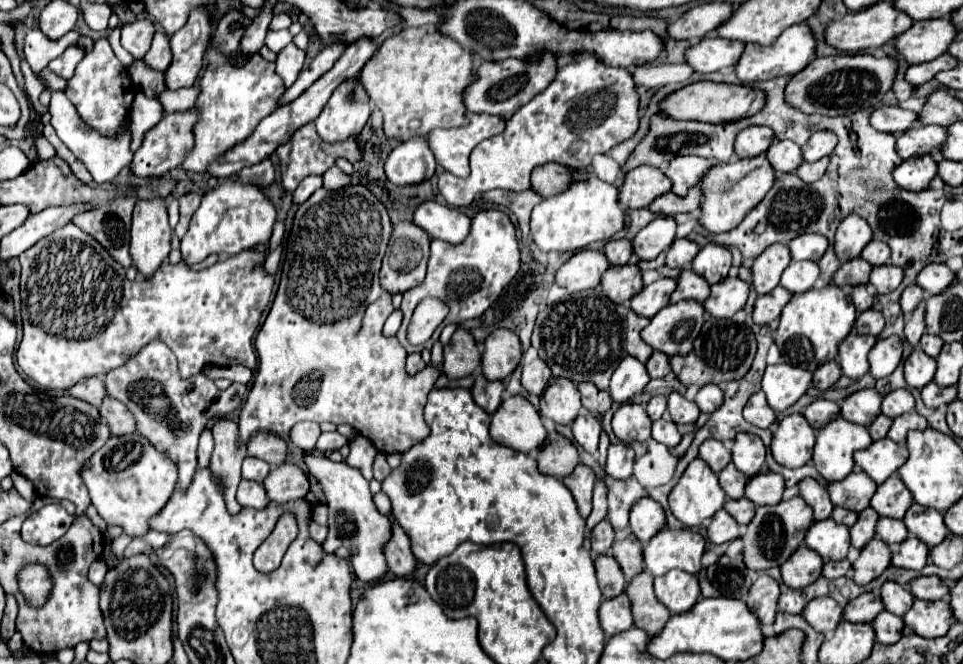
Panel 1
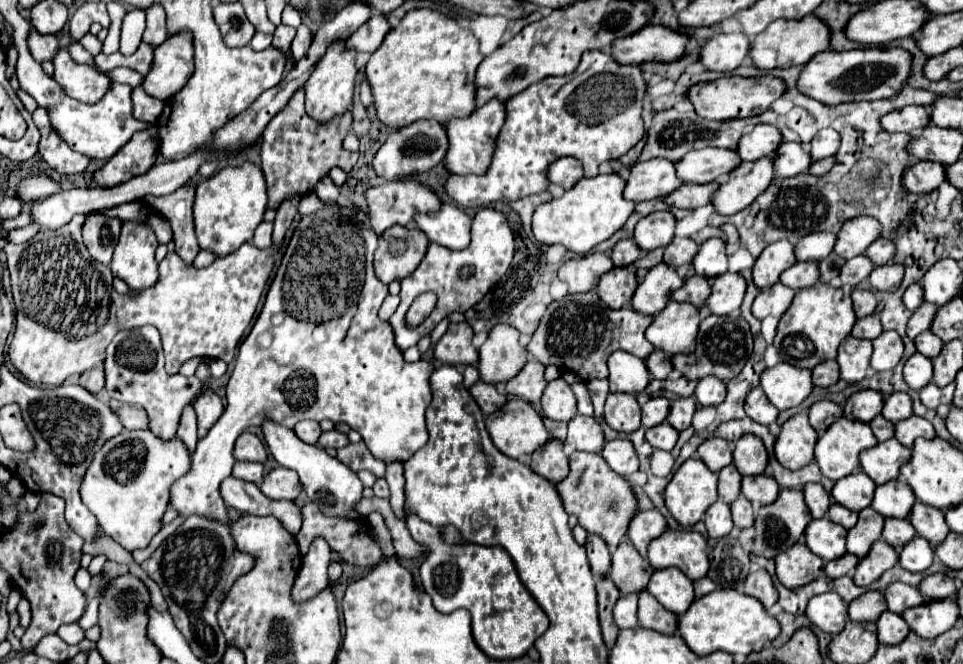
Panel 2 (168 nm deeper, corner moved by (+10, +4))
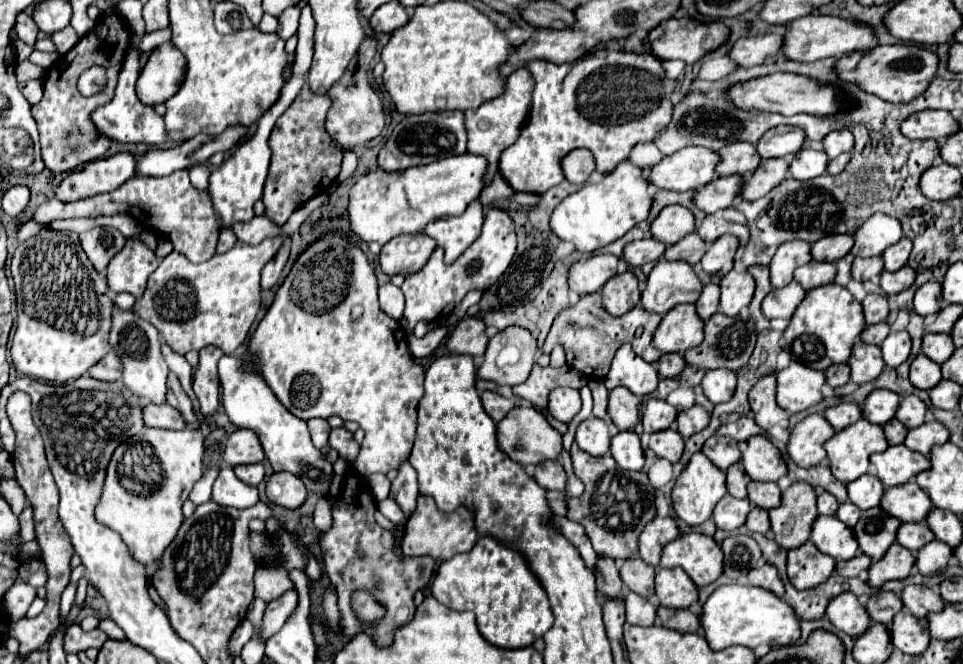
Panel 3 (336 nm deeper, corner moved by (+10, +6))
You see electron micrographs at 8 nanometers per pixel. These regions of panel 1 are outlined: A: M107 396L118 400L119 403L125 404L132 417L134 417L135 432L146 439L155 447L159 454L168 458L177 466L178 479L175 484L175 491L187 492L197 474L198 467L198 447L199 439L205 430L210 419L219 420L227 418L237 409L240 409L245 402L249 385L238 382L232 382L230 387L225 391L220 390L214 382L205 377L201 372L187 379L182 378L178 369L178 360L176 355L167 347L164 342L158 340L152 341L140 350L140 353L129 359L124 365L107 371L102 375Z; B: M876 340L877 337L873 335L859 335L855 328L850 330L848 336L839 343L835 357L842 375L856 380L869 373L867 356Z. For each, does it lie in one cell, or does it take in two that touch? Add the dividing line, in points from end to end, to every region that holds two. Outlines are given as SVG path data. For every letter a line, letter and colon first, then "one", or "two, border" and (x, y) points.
A: one
B: one

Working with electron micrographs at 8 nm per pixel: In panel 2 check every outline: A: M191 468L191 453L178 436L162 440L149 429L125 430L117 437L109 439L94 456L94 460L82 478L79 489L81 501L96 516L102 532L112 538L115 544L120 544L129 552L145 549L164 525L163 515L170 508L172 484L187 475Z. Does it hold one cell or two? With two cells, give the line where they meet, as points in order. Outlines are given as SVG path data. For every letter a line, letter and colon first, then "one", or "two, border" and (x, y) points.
A: one

